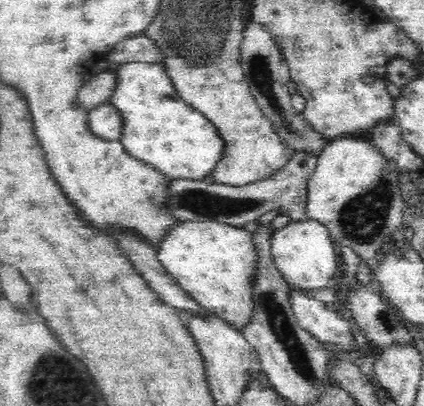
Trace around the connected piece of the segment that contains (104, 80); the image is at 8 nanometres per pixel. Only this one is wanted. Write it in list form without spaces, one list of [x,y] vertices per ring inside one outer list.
[[[114,69],[103,71],[85,81],[78,92],[78,104],[91,110],[100,104],[105,104],[118,87],[118,74]]]

